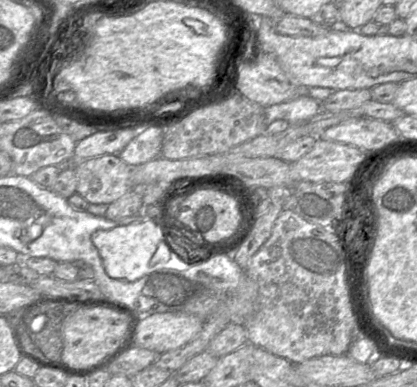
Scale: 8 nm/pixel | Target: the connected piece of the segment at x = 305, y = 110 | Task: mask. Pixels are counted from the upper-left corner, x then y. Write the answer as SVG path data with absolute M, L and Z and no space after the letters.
M299 94L295 98L264 108L266 127L277 119L290 124L302 124L309 121L320 111L320 102L307 94Z

